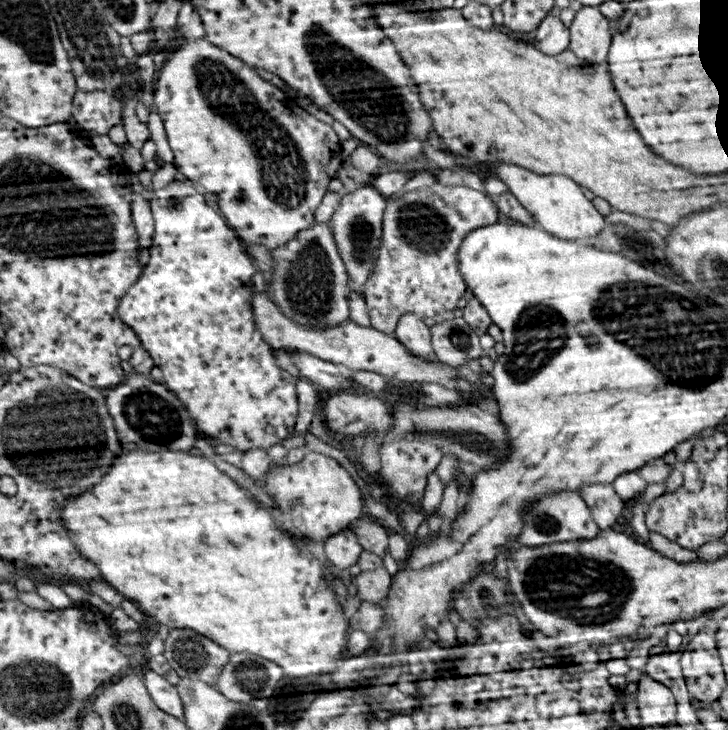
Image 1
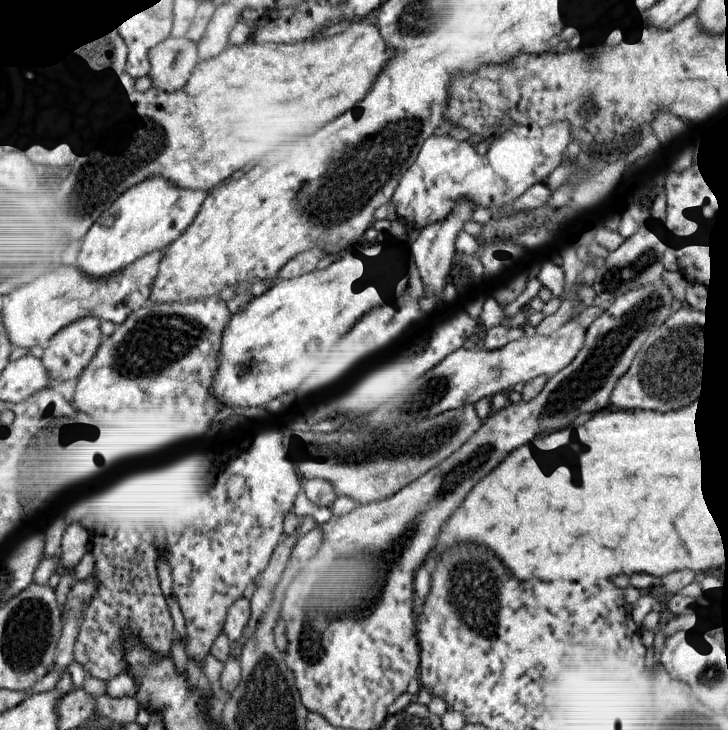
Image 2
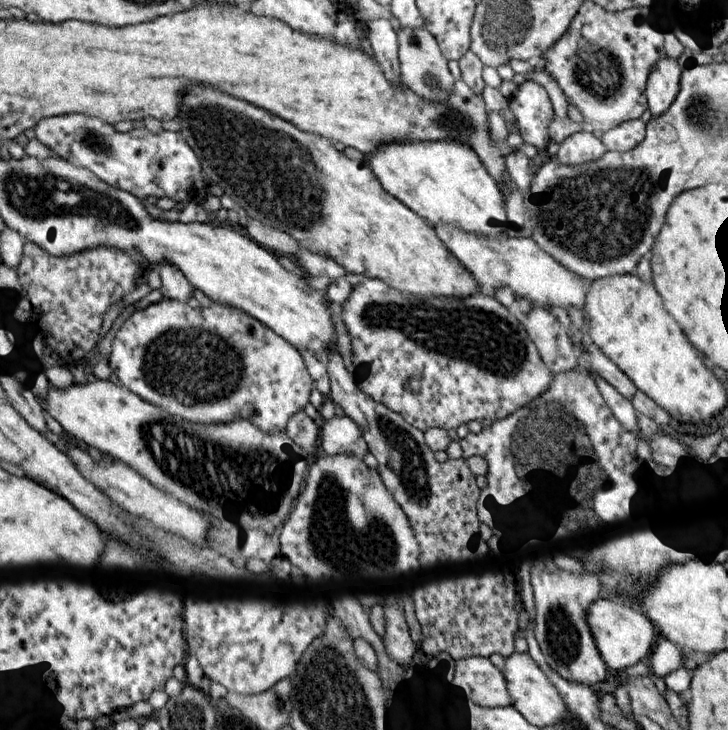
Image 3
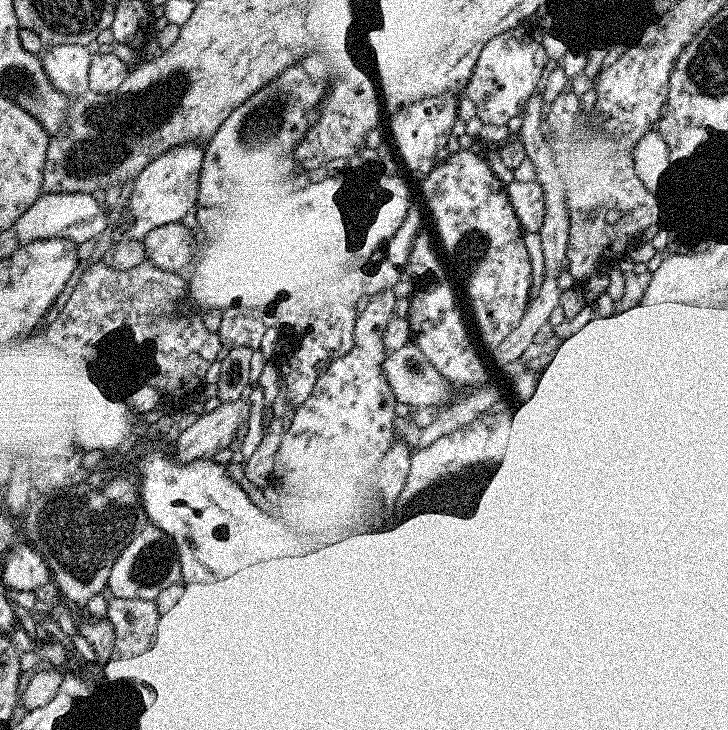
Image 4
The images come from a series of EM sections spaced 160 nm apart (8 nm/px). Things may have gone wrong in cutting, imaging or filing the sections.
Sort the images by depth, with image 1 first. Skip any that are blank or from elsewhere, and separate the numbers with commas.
1, 4, 2, 3

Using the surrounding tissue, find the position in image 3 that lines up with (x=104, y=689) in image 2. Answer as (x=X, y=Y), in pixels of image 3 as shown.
(x=485, y=668)

